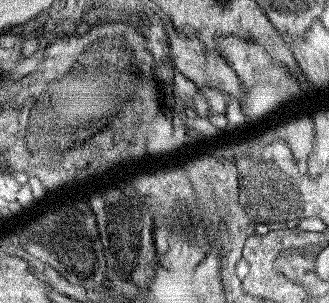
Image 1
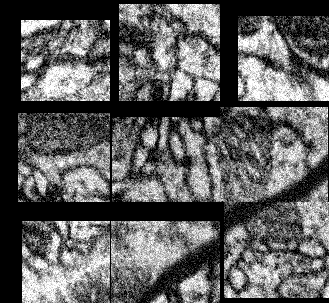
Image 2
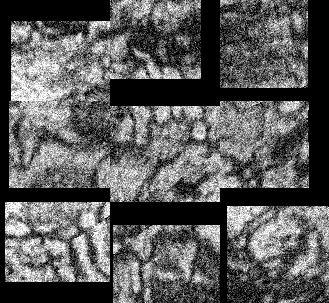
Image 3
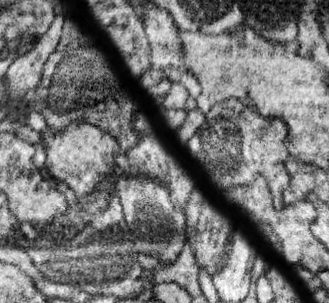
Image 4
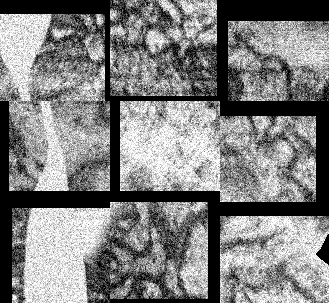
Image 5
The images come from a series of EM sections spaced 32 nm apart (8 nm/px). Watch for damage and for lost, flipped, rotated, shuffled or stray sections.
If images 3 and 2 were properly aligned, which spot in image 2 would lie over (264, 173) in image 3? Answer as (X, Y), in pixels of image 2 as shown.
(23, 180)

